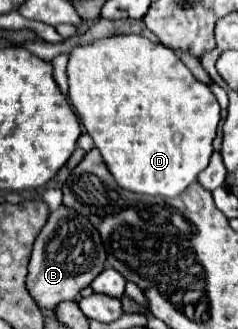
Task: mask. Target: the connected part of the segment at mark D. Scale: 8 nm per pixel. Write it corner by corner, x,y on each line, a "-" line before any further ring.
136,34
98,38
70,50
66,74
70,102
124,190
176,198
208,166
220,104
170,48

